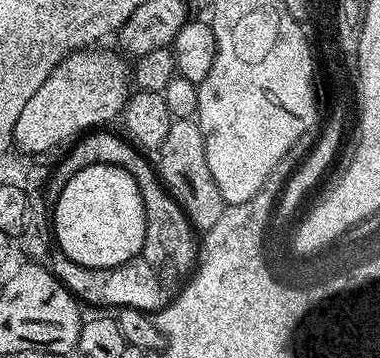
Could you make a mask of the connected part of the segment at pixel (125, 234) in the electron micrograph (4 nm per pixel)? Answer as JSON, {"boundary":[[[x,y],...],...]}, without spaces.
{"boundary":[[[94,160],[71,176],[51,207],[50,221],[55,245],[60,245],[59,253],[88,269],[113,269],[132,258],[141,257],[146,240],[146,208],[142,204],[142,193],[130,172],[115,161]]]}

